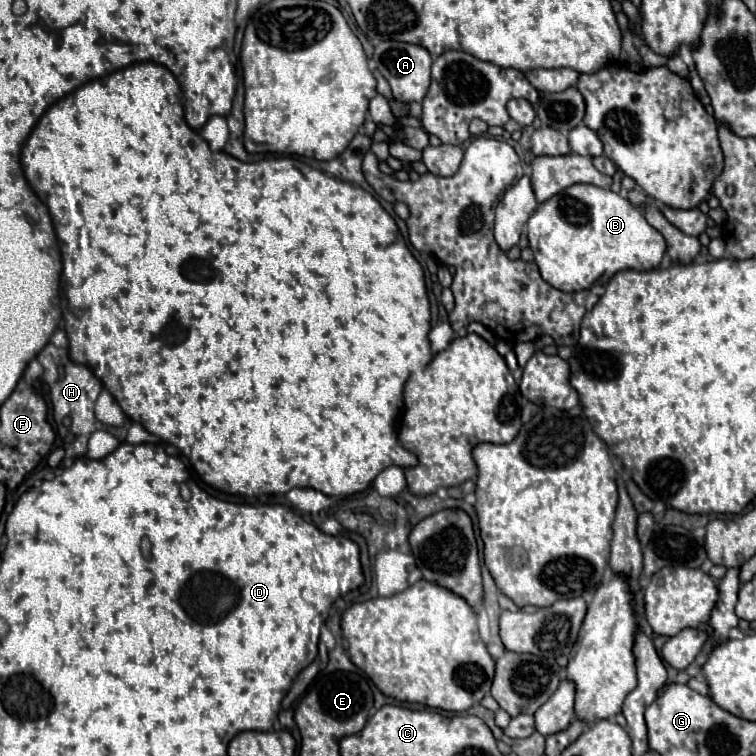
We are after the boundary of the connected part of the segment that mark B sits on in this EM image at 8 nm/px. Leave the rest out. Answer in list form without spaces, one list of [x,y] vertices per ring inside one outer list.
[[[573,184],[537,206],[527,222],[529,248],[545,282],[563,292],[607,284],[621,270],[653,270],[665,254],[665,240],[621,194],[593,184]]]

